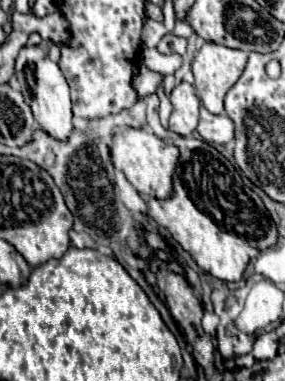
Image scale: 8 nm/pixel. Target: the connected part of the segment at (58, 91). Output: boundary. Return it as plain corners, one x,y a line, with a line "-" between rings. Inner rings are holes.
42,41
34,47
22,47
16,59
16,79
20,83
20,93
24,95
26,105
32,109
32,115
40,129
50,135
52,139
66,143
74,131
72,127
72,105
70,105
70,91
66,79
62,77
56,63
48,59
48,43

